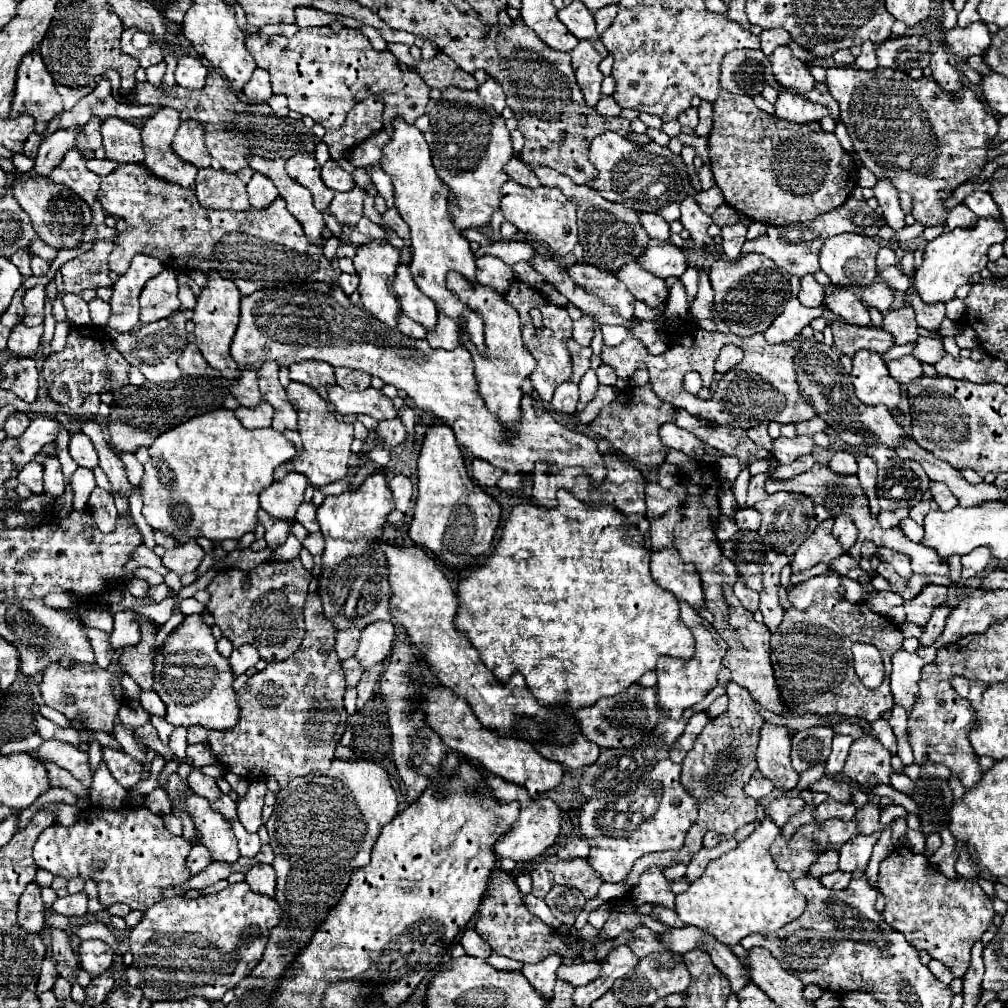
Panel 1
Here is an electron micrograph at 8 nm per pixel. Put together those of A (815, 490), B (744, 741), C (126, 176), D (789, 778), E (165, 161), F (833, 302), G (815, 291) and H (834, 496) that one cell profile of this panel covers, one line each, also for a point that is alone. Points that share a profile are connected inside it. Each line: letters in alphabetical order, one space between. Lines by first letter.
A H
B
C
D
E
F
G

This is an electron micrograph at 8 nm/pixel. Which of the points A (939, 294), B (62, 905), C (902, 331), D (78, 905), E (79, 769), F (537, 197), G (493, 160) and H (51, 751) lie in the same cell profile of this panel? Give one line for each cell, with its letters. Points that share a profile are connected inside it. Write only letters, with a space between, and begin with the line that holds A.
A
B D
C
E H
F
G

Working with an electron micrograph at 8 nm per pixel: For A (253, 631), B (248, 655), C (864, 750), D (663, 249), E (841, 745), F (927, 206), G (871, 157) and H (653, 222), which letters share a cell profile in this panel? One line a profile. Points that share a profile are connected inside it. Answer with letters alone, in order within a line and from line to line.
A
B
C
D
E
F G
H

